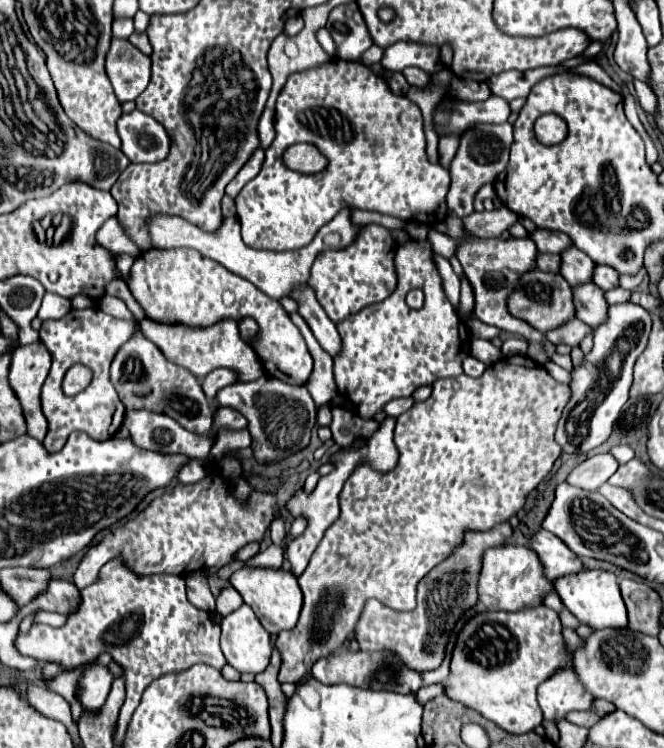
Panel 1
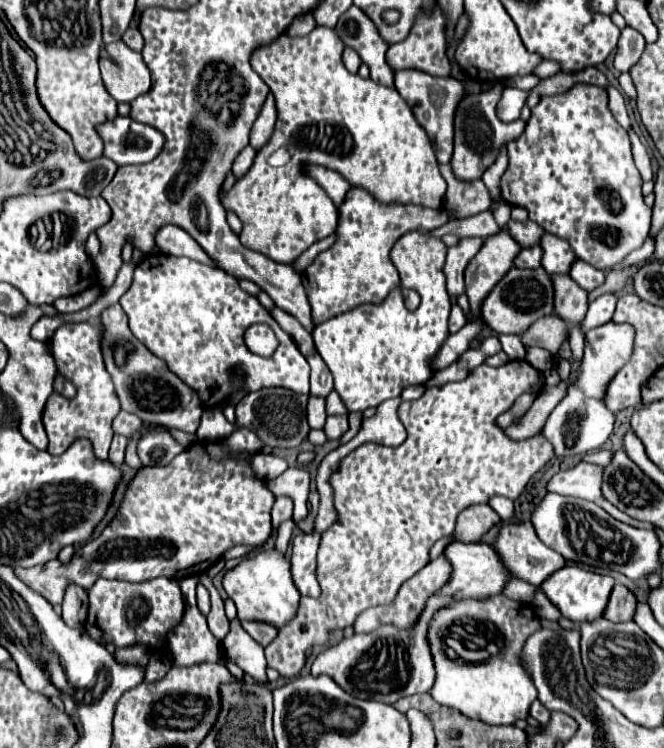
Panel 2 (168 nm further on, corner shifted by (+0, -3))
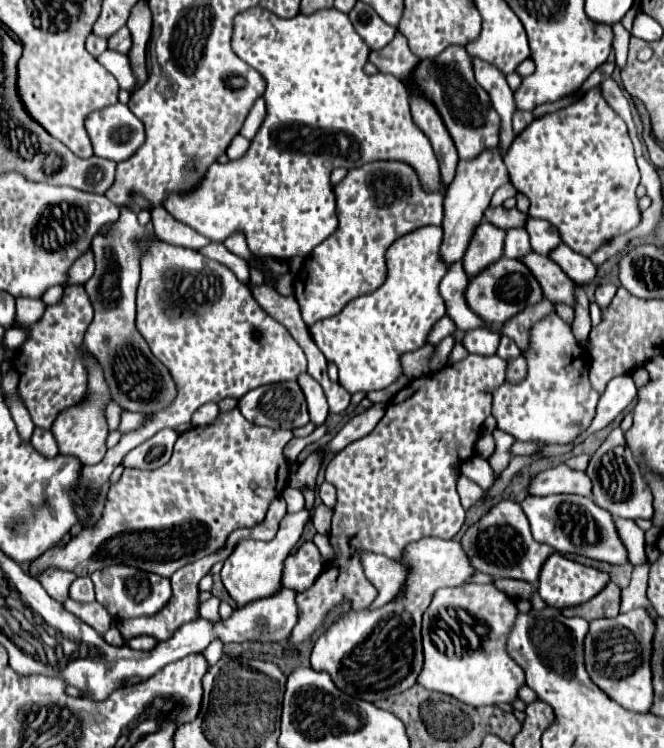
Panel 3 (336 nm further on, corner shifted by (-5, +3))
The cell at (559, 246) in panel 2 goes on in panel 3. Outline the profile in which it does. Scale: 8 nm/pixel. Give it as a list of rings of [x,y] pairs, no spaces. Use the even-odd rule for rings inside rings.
[[[528,218],[526,230],[530,234],[532,250],[542,256],[548,256],[548,252],[552,252],[552,248],[560,246],[560,236],[558,236],[556,228],[552,228],[552,224],[548,224],[544,220]]]

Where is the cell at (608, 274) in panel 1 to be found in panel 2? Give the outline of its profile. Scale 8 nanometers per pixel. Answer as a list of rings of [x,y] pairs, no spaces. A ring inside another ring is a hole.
[[[575,260],[569,268],[569,276],[587,292],[595,290],[597,286],[601,286],[605,282],[605,272],[603,270],[597,270],[597,268],[591,268],[587,262],[579,262]]]

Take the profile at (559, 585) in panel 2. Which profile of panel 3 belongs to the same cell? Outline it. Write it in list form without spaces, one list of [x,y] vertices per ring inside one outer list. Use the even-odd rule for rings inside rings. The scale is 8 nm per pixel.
[[[554,552],[546,560],[546,564],[542,566],[540,582],[538,582],[538,594],[548,606],[562,610],[562,608],[578,606],[578,604],[592,600],[592,596],[602,592],[608,582],[610,582],[610,576],[606,572],[600,572],[596,568],[590,568],[590,566],[584,566],[584,564],[578,564],[578,562],[572,562],[572,560],[564,558],[562,554]]]

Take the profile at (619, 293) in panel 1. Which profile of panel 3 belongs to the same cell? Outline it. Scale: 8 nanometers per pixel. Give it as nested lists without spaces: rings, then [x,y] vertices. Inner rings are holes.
[[[602,284],[596,290],[596,304],[600,308],[608,308],[608,304],[612,302],[614,296],[616,296],[616,286],[614,284]]]

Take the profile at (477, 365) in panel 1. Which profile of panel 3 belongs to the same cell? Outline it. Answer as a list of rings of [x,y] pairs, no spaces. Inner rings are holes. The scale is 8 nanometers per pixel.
[[[478,328],[478,330],[470,330],[470,332],[466,332],[462,344],[464,344],[466,350],[472,352],[472,354],[490,356],[490,354],[496,354],[498,340],[500,340],[500,334],[496,334],[496,332],[488,332],[486,328]]]

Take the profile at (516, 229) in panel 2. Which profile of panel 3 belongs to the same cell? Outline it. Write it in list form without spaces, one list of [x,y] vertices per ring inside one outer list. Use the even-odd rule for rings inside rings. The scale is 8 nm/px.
[[[498,206],[498,208],[494,208],[494,210],[488,208],[484,216],[486,216],[486,220],[490,220],[494,226],[504,228],[504,230],[508,230],[508,228],[524,228],[524,224],[526,224],[526,220],[528,220],[528,214],[524,214],[524,212],[516,210],[516,208],[506,210],[504,206]]]

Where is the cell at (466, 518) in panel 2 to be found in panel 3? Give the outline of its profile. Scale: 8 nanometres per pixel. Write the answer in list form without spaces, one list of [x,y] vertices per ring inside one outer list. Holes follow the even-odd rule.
[[[460,476],[460,480],[458,480],[458,494],[460,494],[462,506],[466,510],[470,510],[478,500],[482,500],[484,490],[478,484],[474,484],[472,480],[468,480],[466,476]]]

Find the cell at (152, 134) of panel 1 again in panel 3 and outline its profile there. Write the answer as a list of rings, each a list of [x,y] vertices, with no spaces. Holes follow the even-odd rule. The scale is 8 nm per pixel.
[[[114,104],[104,110],[96,110],[86,120],[86,130],[94,146],[94,154],[122,162],[136,154],[136,148],[144,144],[144,126],[130,112],[126,104]]]

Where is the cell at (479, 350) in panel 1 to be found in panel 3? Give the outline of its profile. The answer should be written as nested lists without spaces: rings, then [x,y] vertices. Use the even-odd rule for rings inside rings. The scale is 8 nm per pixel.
[[[502,336],[500,338],[500,346],[498,346],[498,352],[496,352],[500,358],[504,358],[504,360],[510,360],[510,358],[516,358],[516,356],[520,356],[522,352],[520,352],[520,348],[516,348],[516,344],[512,342],[512,340],[508,340],[506,336]]]

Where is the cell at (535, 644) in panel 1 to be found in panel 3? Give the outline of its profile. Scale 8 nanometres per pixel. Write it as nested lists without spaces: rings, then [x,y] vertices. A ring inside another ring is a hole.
[[[464,584],[456,588],[440,588],[422,622],[422,642],[424,642],[424,668],[418,676],[418,684],[428,690],[454,696],[468,706],[498,706],[514,704],[518,700],[518,688],[526,684],[524,670],[508,656],[506,640],[512,624],[516,622],[518,608],[514,600],[498,590],[494,584]],[[438,628],[444,630],[444,638],[438,636]]]

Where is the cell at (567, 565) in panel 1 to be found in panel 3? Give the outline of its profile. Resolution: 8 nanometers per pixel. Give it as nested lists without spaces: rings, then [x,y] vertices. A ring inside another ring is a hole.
[[[504,500],[496,504],[480,522],[470,526],[466,534],[462,536],[462,546],[468,552],[472,566],[484,574],[492,574],[496,578],[518,578],[526,580],[536,586],[540,568],[548,560],[548,556],[554,552],[554,548],[548,548],[548,544],[540,544],[530,534],[530,524],[524,516],[524,510],[520,504]]]

